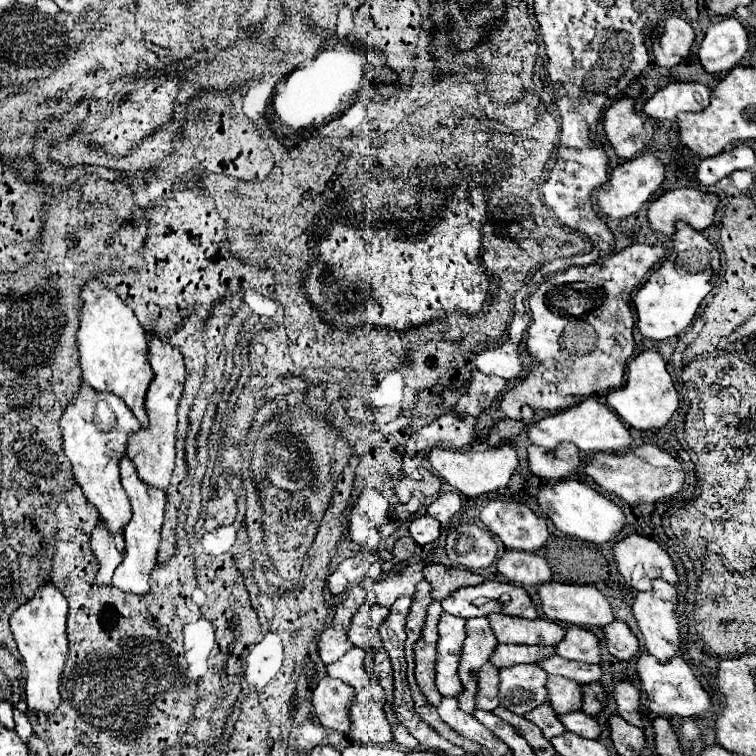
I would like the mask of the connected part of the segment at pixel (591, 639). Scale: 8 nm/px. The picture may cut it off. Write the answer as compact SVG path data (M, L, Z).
M567 626L563 640L555 644L555 654L559 654L565 660L599 664L601 660L599 638L591 630L579 626Z

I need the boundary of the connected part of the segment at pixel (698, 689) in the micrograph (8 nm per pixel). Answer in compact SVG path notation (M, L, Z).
M641 654L637 658L637 676L641 682L641 692L645 694L645 706L655 716L697 716L701 712L707 712L711 706L709 694L703 690L703 686L693 676L691 668L681 658L671 658L669 662L657 662L649 654Z

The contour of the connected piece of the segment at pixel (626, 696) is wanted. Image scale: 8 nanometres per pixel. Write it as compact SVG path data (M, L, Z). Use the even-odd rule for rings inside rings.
M617 682L613 686L613 698L617 704L617 712L623 720L627 720L633 726L643 726L641 714L639 714L639 702L641 702L641 692L629 682Z

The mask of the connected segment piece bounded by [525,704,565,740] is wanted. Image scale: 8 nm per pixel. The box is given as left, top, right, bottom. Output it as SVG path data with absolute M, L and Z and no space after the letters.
M541 704L541 706L537 706L533 712L527 712L525 718L531 720L535 726L539 726L541 732L543 732L543 736L545 736L547 740L551 740L553 736L559 736L561 732L565 732L565 728L563 728L563 724L559 722L557 714L555 714L553 708L547 706L547 704Z

